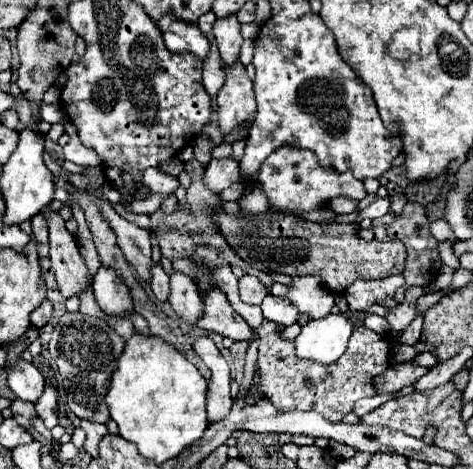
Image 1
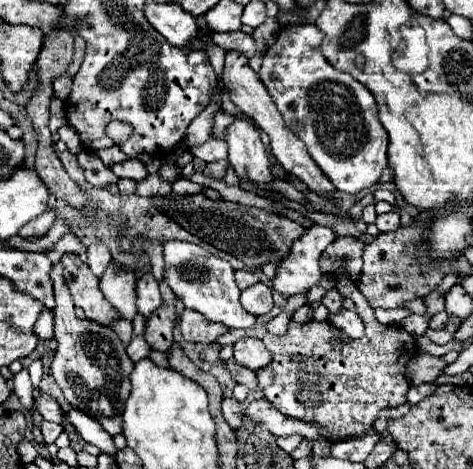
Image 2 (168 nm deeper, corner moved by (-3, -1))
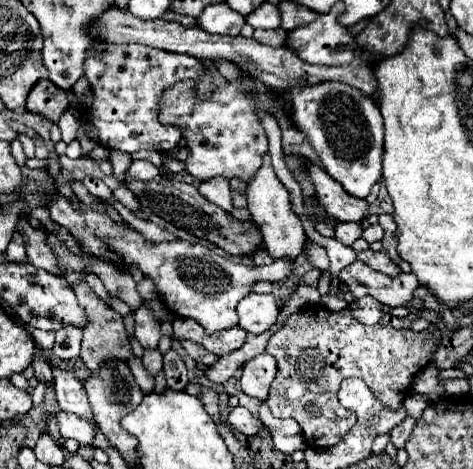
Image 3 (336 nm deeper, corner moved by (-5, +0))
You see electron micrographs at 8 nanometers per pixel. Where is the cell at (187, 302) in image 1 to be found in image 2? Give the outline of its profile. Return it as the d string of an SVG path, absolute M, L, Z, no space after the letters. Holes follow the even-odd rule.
M184 309L180 317L180 329L182 329L182 337L190 343L214 343L218 337L228 333L226 325L206 321L206 317L190 309Z

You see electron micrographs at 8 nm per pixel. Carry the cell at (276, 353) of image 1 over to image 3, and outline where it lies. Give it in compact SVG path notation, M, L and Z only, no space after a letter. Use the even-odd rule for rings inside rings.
M314 306L294 314L272 334L266 348L278 362L278 374L266 404L276 418L294 418L302 426L310 448L330 448L356 424L356 414L338 402L340 382L356 376L372 388L372 394L386 408L402 408L414 376L432 360L432 352L440 342L440 330L430 328L414 332L382 324L364 326L352 316L350 308L332 312L324 306Z

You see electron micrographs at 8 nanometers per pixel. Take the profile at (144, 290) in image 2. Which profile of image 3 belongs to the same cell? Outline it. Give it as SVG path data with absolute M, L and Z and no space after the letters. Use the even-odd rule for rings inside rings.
M142 304L136 312L134 312L134 318L136 318L136 338L138 342L144 346L144 348L156 348L158 346L158 340L162 336L162 330L160 330L160 322L156 318L156 314L146 306Z

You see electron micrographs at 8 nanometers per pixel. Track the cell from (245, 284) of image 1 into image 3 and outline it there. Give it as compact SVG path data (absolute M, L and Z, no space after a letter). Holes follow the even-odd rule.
M250 292L246 298L238 302L240 324L250 334L260 334L268 330L278 316L278 304L272 294L256 294Z

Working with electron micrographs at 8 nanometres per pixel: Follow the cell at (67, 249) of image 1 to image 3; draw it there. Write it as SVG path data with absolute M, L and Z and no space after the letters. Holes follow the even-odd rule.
M78 276L76 284L74 284L72 288L74 288L74 292L76 292L78 304L86 310L86 316L88 316L88 324L86 324L84 340L82 340L82 354L80 354L80 358L82 358L84 364L86 364L86 368L96 372L106 358L126 360L126 358L132 354L132 348L130 348L130 344L128 344L128 334L126 334L126 328L124 328L124 318L122 318L116 310L112 310L104 300L100 300L100 298L90 290L88 282L84 280L84 276Z

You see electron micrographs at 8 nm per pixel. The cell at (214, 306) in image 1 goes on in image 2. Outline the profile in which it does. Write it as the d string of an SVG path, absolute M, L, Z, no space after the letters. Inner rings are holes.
M242 339L236 343L236 357L234 361L244 367L250 369L252 373L264 369L270 365L272 355L268 353L268 349L264 347L264 343L260 339Z

